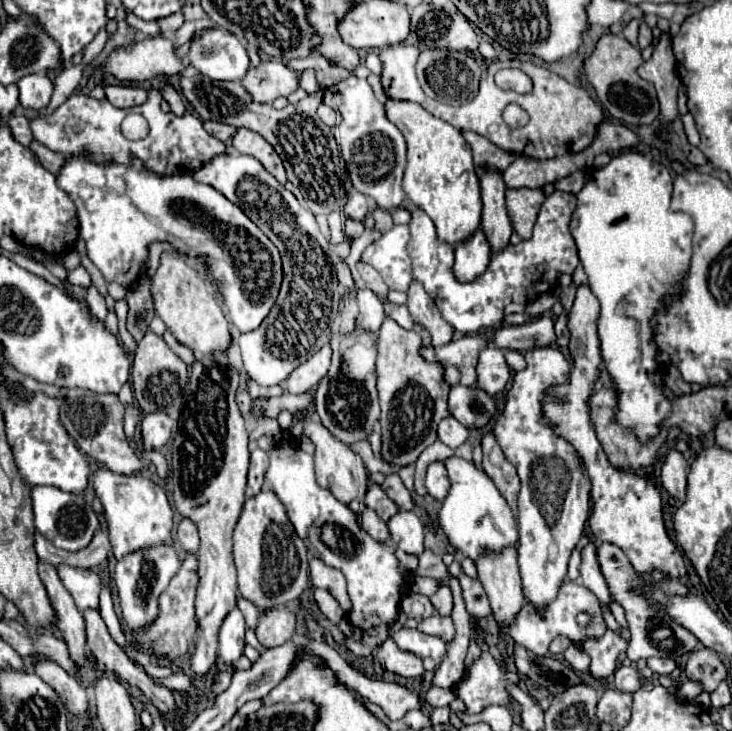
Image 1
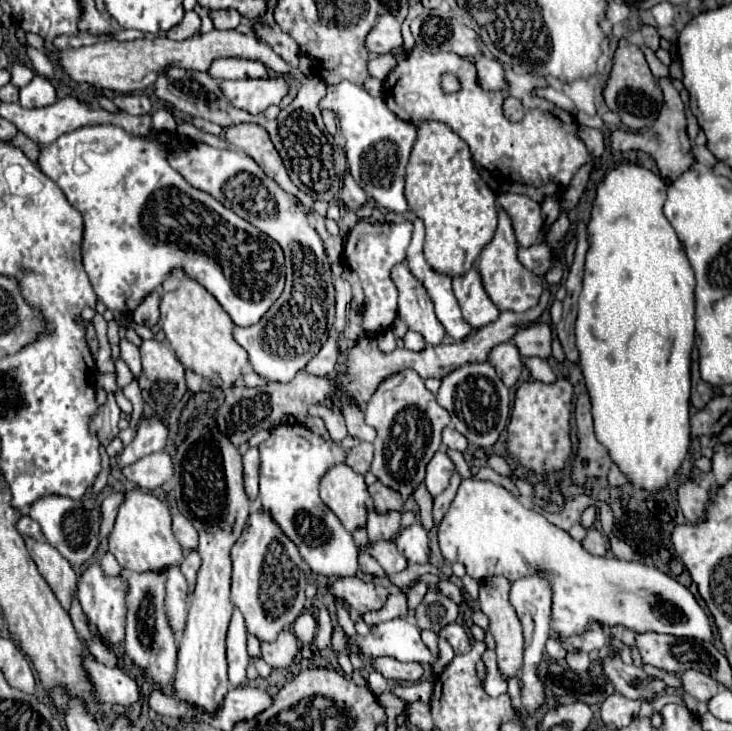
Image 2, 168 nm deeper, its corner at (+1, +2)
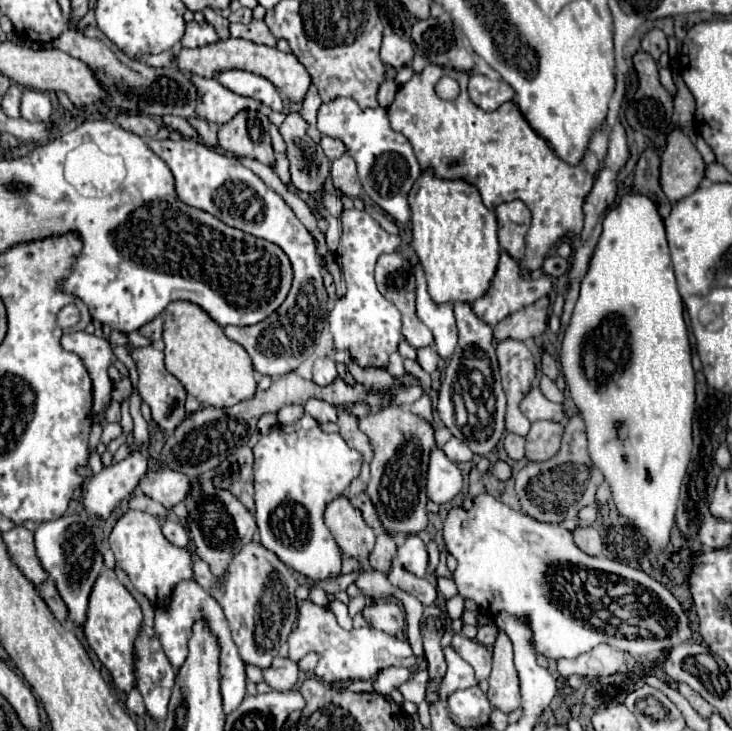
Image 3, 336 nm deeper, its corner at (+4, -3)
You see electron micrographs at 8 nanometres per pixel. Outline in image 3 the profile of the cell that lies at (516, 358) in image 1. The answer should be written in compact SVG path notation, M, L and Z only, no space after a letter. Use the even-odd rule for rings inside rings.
M541 376L541 382L539 382L539 388L541 392L551 400L551 402L563 402L563 392L555 386L555 382L547 376Z

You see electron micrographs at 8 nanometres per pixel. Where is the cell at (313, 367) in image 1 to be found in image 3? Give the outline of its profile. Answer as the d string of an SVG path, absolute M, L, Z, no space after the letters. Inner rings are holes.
M321 356L313 362L313 382L319 386L327 386L337 378L335 362L329 356Z

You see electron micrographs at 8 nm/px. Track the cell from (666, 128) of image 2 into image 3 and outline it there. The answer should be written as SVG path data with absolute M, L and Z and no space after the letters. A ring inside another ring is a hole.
M671 128L661 150L661 188L673 202L689 196L697 190L705 172L705 162L687 134L679 128Z

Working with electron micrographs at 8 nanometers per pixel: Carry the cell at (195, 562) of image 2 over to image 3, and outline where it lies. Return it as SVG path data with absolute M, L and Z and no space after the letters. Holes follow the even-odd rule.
M249 542L245 544L231 560L227 572L223 574L223 578L217 580L217 584L213 584L213 578L209 578L209 568L203 560L195 560L193 562L193 578L195 582L207 590L213 592L213 598L221 604L231 632L233 632L233 640L239 648L239 654L243 658L245 664L255 664L261 670L271 666L271 660L279 654L285 656L287 652L287 638L297 622L297 598L295 598L295 590L297 590L297 578L295 578L295 570L289 568L285 562L279 560L277 554L273 554L271 550L267 550L261 542ZM265 592L265 604L259 606L259 600Z

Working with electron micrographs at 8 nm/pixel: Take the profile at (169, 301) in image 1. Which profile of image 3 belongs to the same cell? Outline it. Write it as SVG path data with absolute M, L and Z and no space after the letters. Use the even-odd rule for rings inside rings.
M175 300L165 308L163 316L165 368L203 406L225 408L255 394L255 372L249 354L243 346L229 340L223 328L201 306Z

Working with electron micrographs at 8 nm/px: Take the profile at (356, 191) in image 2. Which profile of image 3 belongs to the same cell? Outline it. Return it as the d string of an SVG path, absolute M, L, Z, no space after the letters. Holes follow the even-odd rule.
M343 154L341 158L333 160L331 176L333 176L335 190L339 190L341 194L351 196L351 198L359 198L361 196L361 182L357 178L355 162L353 162L353 158L349 154Z

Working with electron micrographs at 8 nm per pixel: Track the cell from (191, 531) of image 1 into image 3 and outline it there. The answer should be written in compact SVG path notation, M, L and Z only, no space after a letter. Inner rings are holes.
M165 520L163 534L171 544L175 544L179 548L187 548L189 546L189 534L187 534L185 526L181 522L177 522L177 520Z

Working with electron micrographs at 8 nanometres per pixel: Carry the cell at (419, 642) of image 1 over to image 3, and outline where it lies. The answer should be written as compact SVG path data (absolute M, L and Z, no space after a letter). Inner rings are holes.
M303 602L299 608L297 628L289 636L289 658L299 662L299 658L303 658L311 650L321 654L315 674L327 684L335 680L369 680L387 666L413 668L417 664L417 656L411 652L407 638L389 636L387 632L375 630L371 626L347 632L337 624L335 614L327 606L321 608L313 602Z

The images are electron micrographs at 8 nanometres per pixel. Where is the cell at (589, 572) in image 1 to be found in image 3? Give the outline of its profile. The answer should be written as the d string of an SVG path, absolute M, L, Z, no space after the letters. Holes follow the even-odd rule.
M575 528L573 530L575 544L589 556L599 556L603 550L603 540L595 528Z

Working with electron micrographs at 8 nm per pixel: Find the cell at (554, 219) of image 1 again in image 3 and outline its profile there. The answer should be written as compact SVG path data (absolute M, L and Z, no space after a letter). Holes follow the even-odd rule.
M419 264L413 268L413 272L415 272L415 280L417 280L417 316L433 332L439 356L449 358L457 346L457 328L455 328L455 318L453 318L453 306L449 306L449 302L445 302L445 304L433 302L433 298L427 292L423 268Z

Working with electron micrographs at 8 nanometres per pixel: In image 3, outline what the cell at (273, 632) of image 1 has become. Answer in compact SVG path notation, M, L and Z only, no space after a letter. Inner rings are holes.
M275 656L273 664L263 670L263 678L273 690L287 692L297 684L297 662L287 656Z

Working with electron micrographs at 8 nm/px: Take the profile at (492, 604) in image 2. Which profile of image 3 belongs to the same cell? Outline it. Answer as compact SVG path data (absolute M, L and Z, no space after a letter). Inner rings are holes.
M499 630L493 646L493 670L487 696L489 702L505 714L519 708L519 678L513 664L513 646L503 630Z

